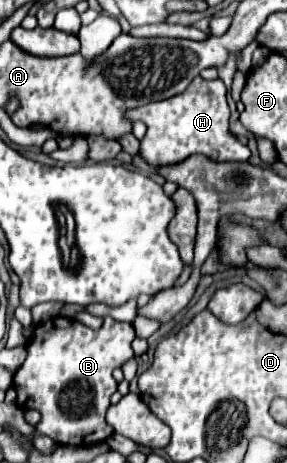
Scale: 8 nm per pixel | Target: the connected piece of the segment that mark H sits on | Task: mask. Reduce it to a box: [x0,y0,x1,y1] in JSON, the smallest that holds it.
[126,76,250,166]

